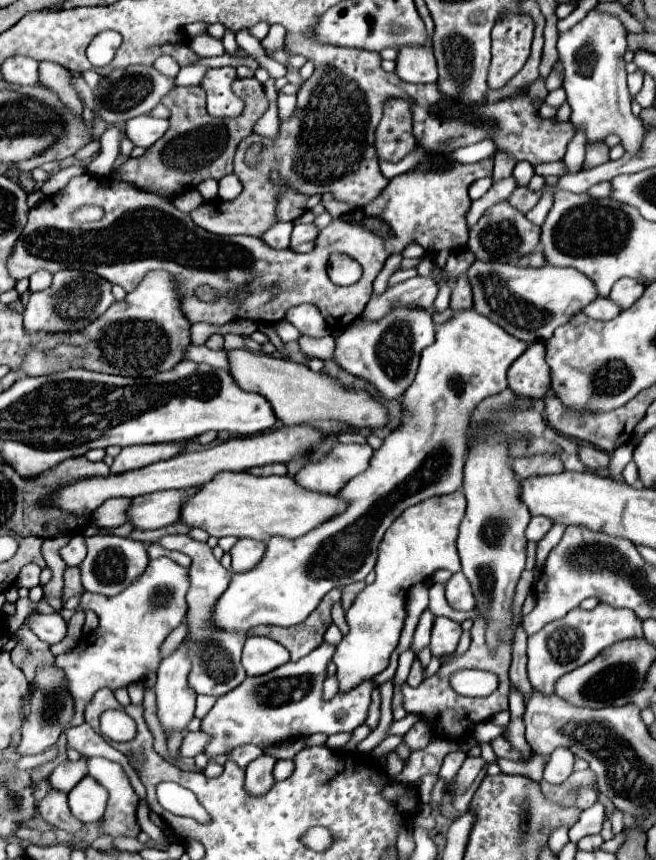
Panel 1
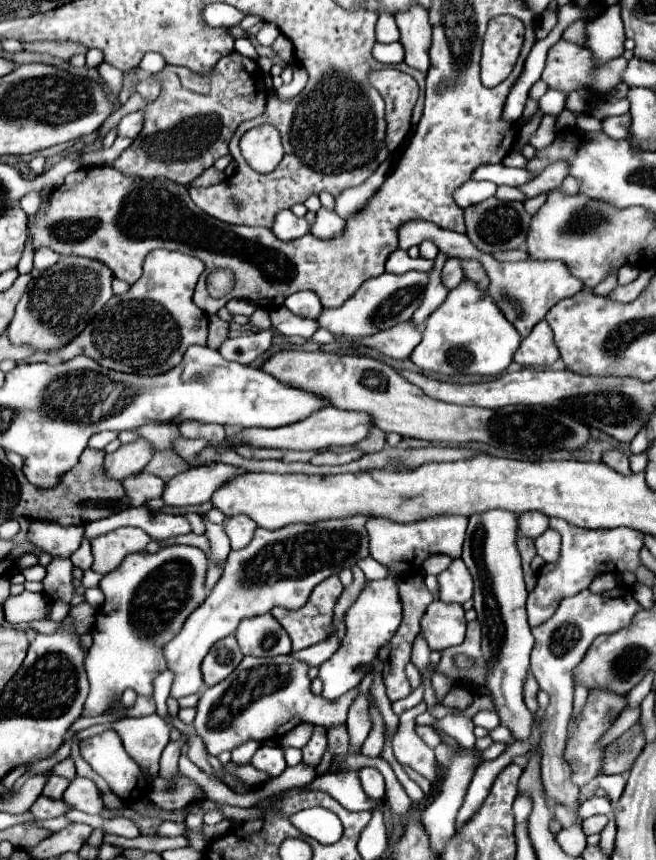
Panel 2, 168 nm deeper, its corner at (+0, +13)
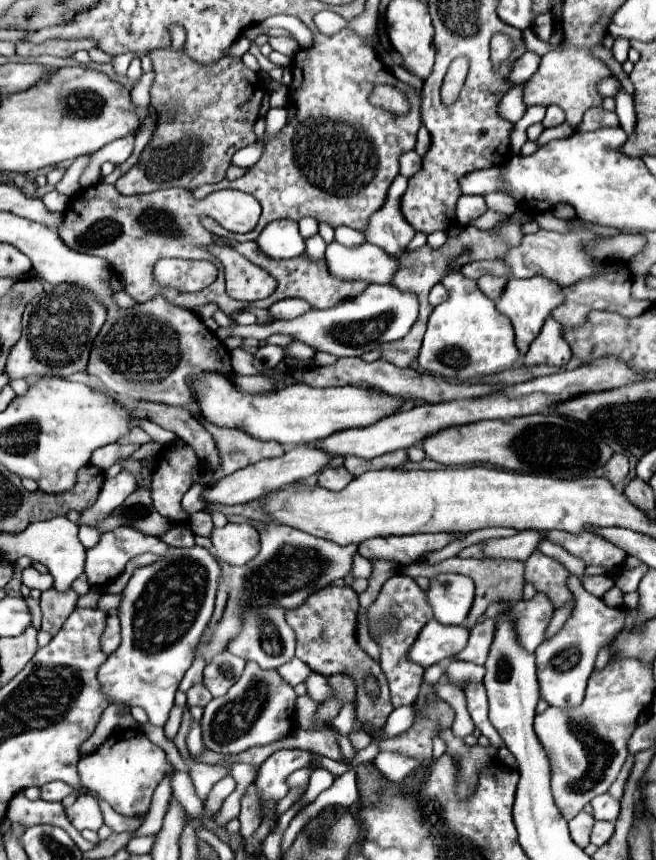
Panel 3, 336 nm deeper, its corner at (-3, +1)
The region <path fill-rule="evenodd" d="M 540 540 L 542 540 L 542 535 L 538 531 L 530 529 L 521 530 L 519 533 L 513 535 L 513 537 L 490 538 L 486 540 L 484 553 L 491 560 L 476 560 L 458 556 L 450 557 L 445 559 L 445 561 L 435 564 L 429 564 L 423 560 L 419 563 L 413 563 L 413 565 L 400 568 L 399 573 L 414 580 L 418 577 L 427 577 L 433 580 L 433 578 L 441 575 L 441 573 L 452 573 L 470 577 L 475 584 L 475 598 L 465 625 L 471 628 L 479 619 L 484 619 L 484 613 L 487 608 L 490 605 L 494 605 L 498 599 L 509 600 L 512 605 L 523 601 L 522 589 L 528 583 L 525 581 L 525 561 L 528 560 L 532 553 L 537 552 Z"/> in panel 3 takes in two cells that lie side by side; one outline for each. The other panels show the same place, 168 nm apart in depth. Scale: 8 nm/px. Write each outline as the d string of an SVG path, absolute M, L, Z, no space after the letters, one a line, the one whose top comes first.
M521 530L513 537L490 538L485 541L484 553L493 560L515 559L525 562L537 552L542 535L536 530Z
M453 556L445 561L435 564L426 563L424 560L413 565L407 565L399 569L399 573L416 580L418 577L427 577L430 580L436 578L441 573L452 573L470 577L475 584L475 598L471 611L468 615L466 626L471 628L479 619L484 619L484 613L490 605L494 605L498 599L509 600L511 604L523 601L522 594L525 581L525 562L515 559L498 559L498 560L476 560Z

